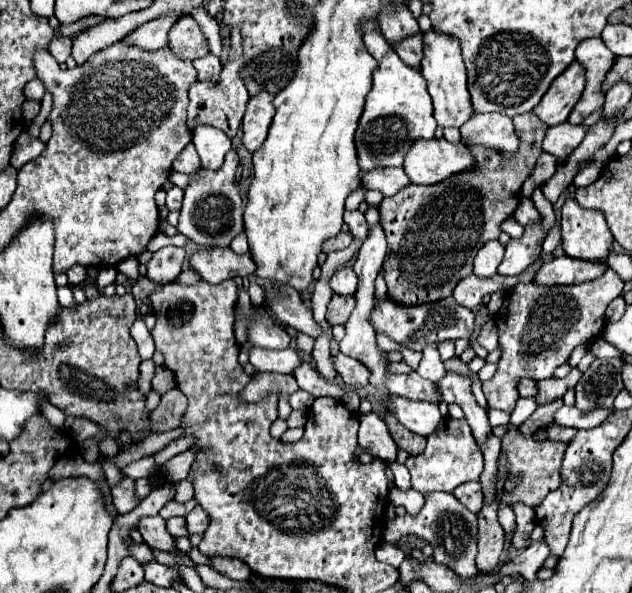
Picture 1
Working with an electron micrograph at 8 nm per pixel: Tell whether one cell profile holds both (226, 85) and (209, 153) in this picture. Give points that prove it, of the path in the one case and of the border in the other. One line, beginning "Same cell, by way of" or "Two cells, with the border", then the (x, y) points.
Two cells, with the border (192, 131), (195, 131), (197, 126), (214, 126), (219, 130), (223, 130), (232, 139)

